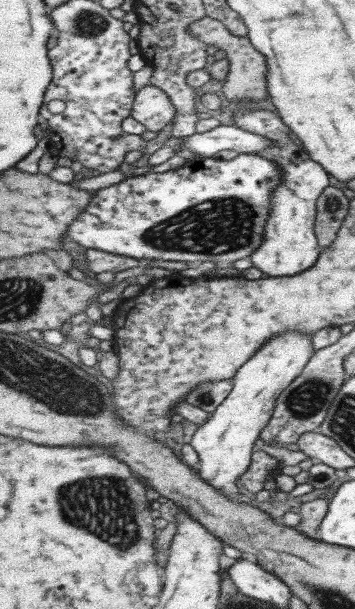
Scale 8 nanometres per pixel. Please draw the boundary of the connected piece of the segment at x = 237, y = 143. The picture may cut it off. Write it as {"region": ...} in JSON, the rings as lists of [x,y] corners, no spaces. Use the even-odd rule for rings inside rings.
{"region":[[[222,125],[207,131],[186,136],[180,144],[182,149],[179,154],[203,155],[204,158],[212,158],[218,151],[236,150],[240,154],[252,154],[264,148],[270,148],[274,143],[262,135],[244,131],[240,127]]]}

